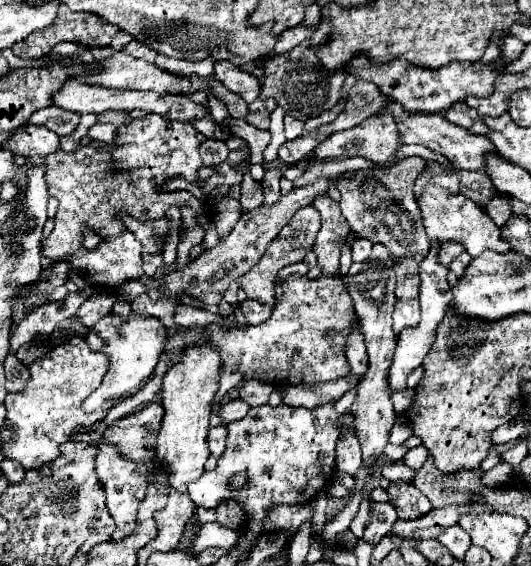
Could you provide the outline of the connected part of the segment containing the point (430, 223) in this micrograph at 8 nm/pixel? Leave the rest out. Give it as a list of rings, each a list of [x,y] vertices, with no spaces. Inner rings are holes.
[[[427,184],[423,188],[423,194],[417,198],[419,202],[419,214],[425,226],[425,232],[429,238],[437,238],[437,240],[447,240],[447,242],[459,242],[465,246],[465,250],[471,256],[477,256],[485,250],[493,250],[493,252],[509,252],[509,242],[503,242],[499,236],[499,228],[495,226],[495,222],[485,214],[483,208],[479,208],[473,200],[465,198],[463,194],[449,194],[447,188],[435,186],[435,184]]]

